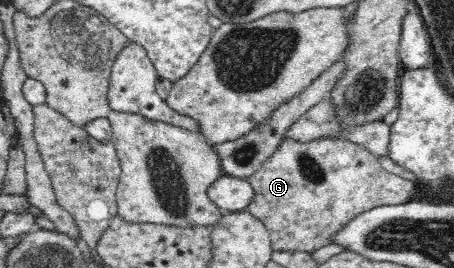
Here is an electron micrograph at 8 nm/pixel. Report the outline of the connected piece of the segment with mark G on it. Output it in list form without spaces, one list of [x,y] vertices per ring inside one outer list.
[[[350,139],[283,140],[272,157],[245,181],[254,191],[252,203],[247,208],[269,230],[272,248],[276,251],[318,251],[330,244],[332,237],[344,230],[358,215],[382,205],[412,202],[416,191],[416,184],[388,173],[372,152]]]

